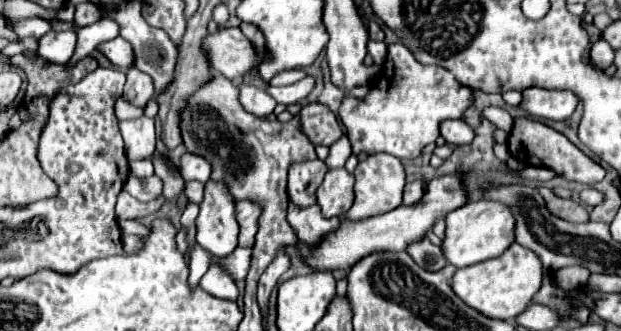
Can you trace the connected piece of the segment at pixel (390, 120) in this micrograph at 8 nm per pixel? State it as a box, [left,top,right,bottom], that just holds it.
[339,44,473,160]

